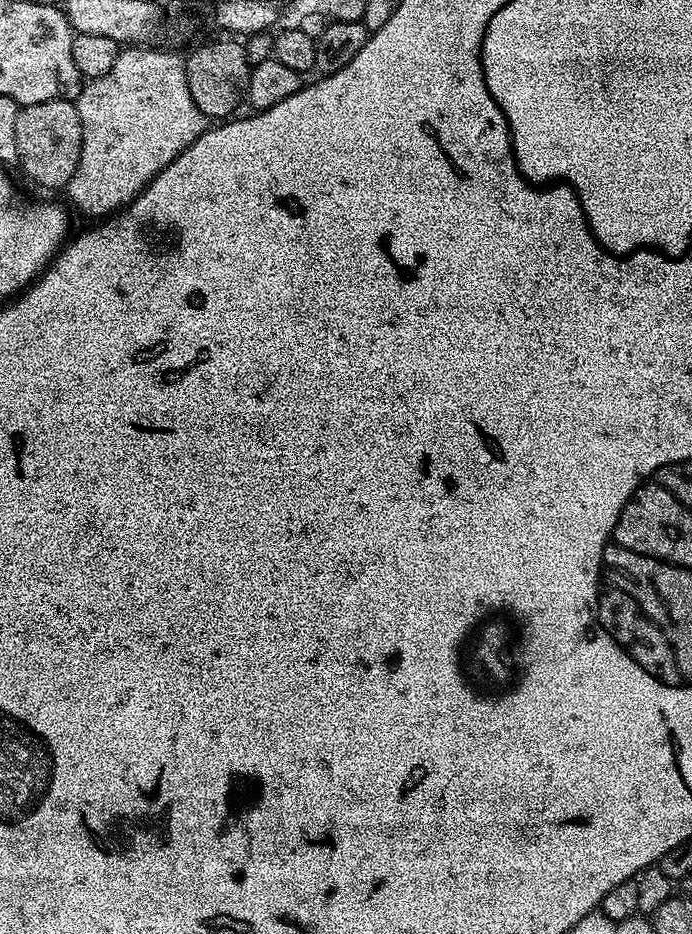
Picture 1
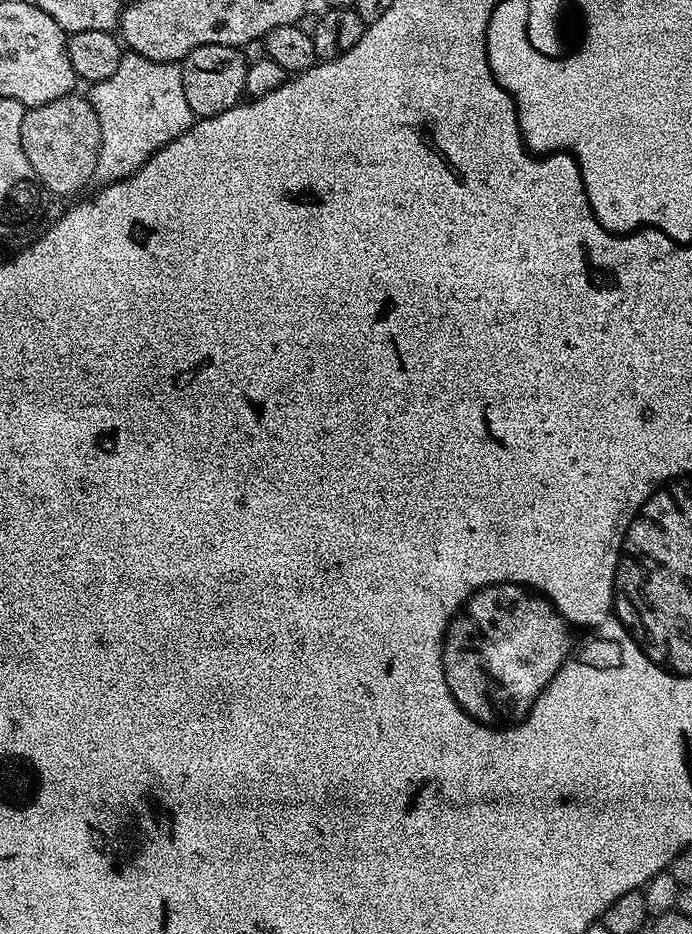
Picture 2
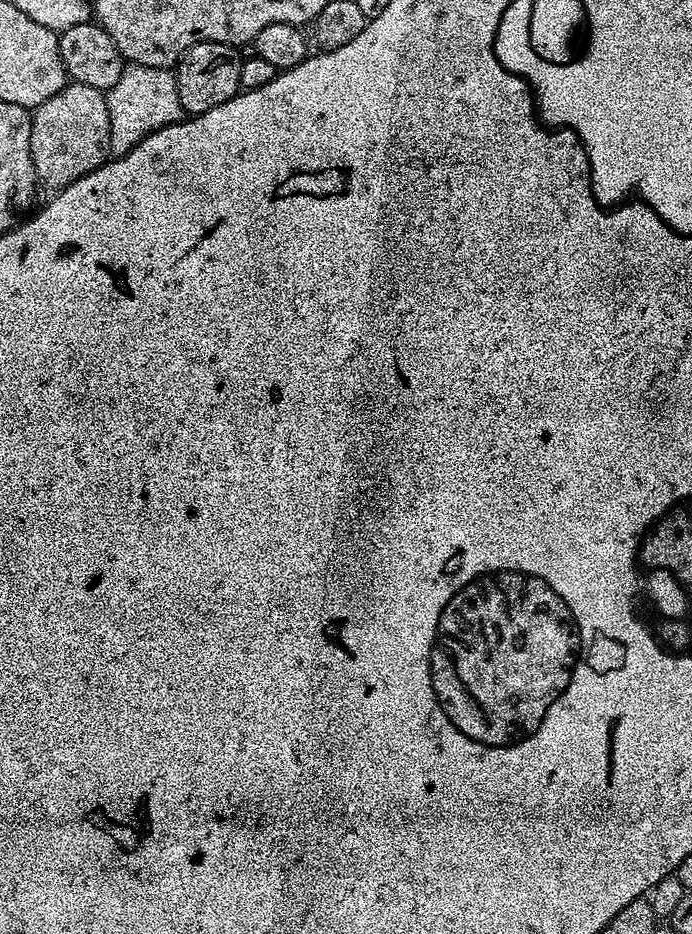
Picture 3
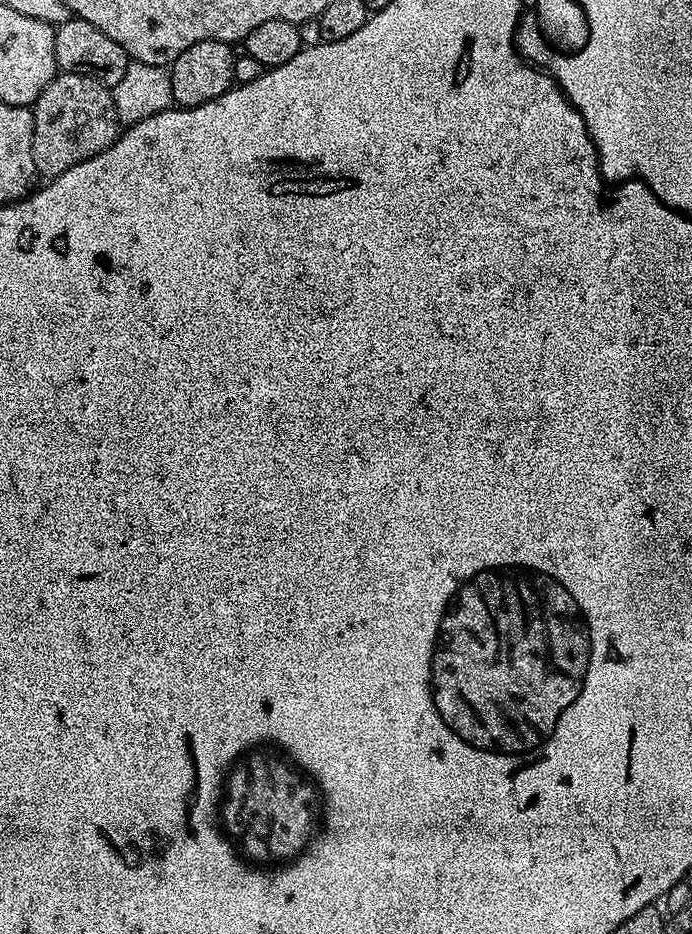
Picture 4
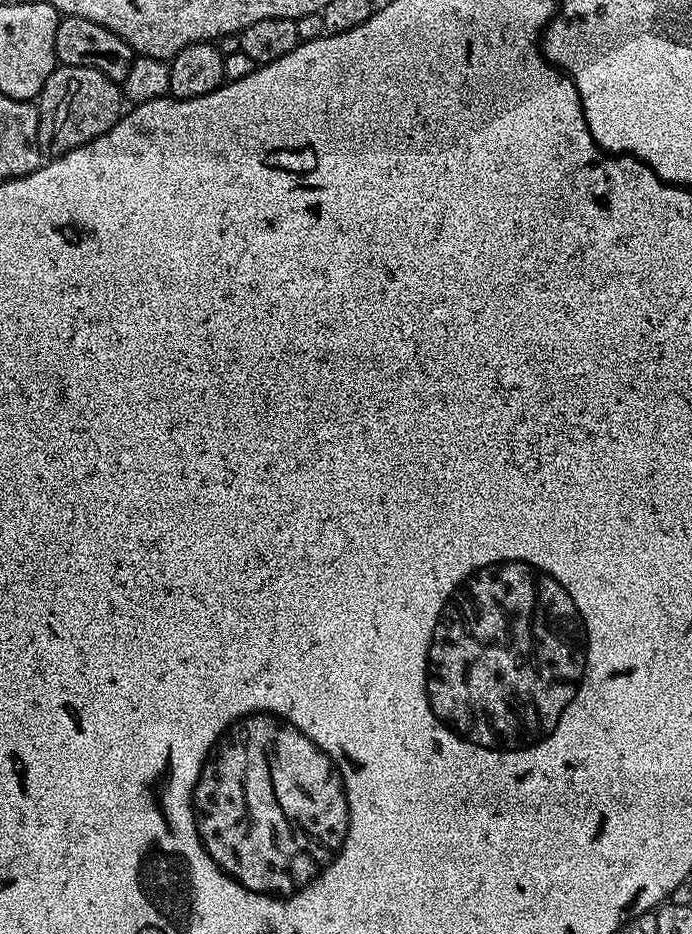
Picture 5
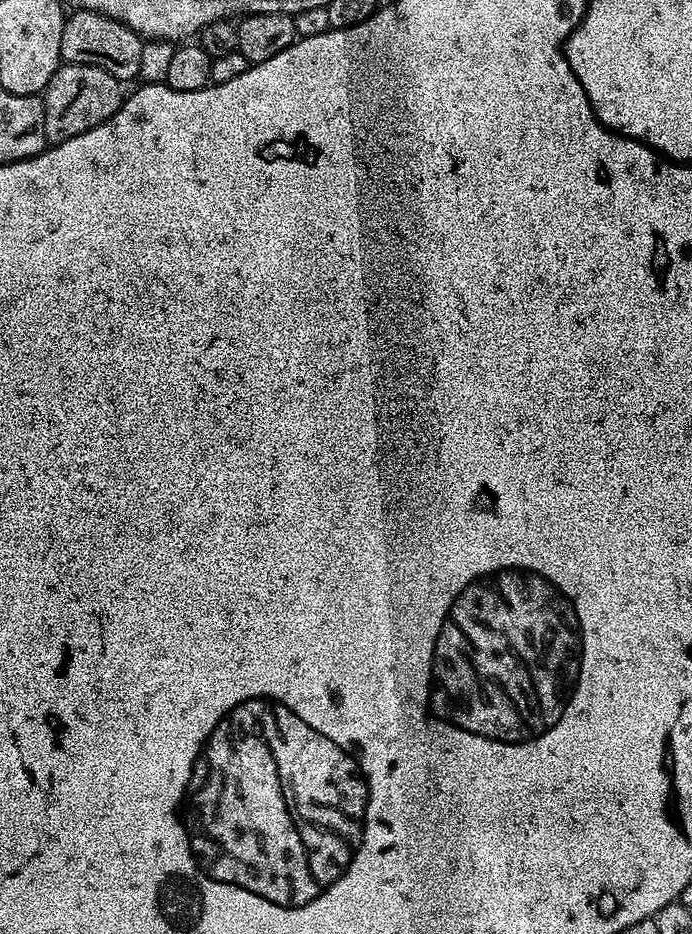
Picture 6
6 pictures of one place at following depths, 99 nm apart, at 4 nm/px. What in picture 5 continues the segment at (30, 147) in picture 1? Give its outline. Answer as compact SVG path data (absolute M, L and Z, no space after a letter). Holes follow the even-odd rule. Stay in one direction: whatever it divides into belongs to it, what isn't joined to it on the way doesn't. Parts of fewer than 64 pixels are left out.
M60 64L46 78L38 97L40 117L38 118L38 146L45 157L55 158L86 142L94 142L110 126L120 121L122 115L122 88L119 83L98 70L86 66Z

